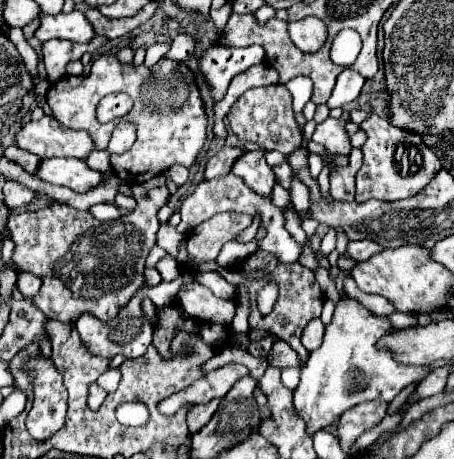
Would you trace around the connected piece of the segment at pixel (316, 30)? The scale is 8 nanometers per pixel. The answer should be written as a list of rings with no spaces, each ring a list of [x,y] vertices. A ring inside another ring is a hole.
[[[304,18],[300,22],[292,22],[288,26],[288,34],[292,38],[292,42],[302,50],[302,52],[316,52],[326,36],[328,36],[328,30],[326,30],[326,24],[318,18]]]

